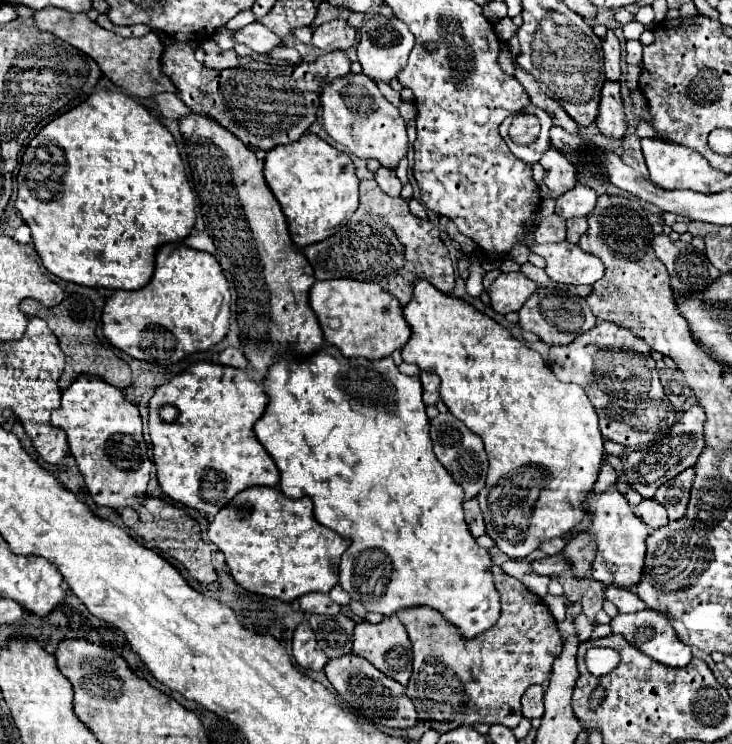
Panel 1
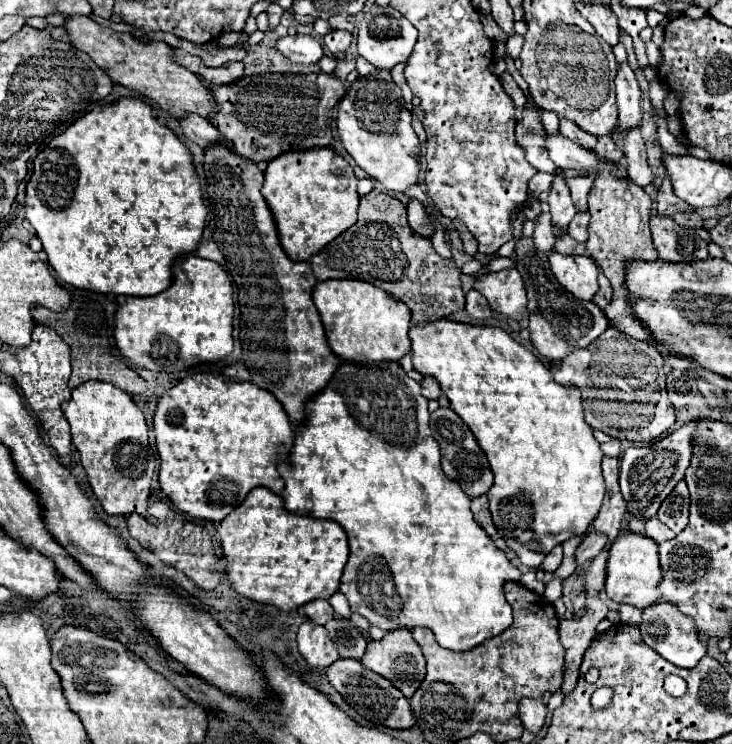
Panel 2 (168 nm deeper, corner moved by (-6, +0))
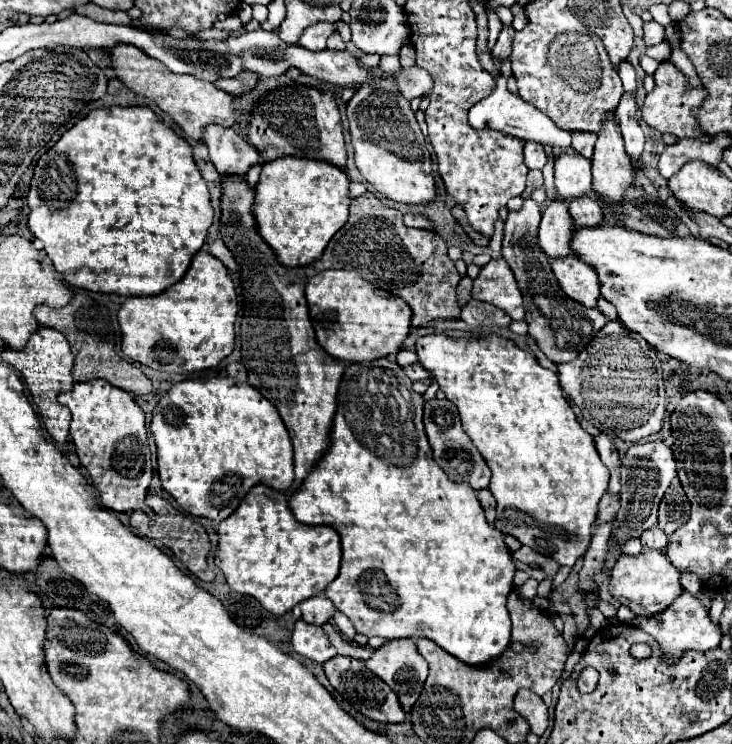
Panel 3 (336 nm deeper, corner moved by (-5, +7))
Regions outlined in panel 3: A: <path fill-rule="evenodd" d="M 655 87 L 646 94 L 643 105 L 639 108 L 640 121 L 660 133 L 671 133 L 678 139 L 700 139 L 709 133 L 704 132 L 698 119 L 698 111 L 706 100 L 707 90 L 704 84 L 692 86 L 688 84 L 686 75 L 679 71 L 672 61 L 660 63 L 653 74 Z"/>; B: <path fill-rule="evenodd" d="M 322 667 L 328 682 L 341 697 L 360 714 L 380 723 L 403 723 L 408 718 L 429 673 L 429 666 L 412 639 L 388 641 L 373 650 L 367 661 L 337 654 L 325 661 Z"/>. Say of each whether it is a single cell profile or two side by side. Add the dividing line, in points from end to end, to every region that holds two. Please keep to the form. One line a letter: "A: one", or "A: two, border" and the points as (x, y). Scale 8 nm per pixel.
A: one
B: two, border (365, 661), (365, 666), (397, 697), (398, 704), (407, 715)

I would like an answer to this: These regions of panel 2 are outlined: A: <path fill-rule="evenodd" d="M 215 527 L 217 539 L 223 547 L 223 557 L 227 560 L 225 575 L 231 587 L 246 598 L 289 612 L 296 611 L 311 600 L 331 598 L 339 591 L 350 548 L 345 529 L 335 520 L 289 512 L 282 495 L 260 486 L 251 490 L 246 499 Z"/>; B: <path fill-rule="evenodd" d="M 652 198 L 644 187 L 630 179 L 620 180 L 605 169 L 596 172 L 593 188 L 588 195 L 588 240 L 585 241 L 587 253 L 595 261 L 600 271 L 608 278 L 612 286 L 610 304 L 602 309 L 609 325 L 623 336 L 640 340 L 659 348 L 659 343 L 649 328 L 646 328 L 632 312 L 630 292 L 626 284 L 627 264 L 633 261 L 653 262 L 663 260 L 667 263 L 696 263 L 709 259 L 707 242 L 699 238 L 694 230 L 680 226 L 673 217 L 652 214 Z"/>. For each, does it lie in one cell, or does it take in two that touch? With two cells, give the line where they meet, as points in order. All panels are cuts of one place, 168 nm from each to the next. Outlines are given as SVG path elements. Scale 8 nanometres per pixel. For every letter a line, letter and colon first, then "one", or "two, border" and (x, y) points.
A: one
B: two, border (652, 214), (649, 218), (651, 243), (659, 258)

